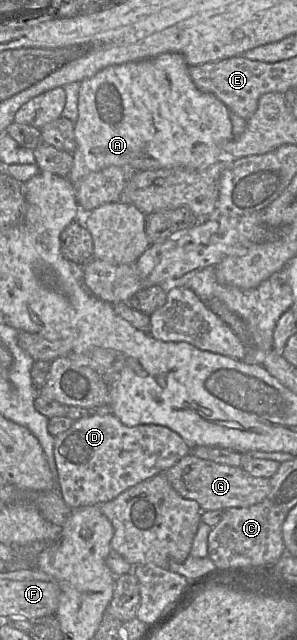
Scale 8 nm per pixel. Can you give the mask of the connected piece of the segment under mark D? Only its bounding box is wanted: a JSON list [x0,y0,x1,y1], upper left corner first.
[54,414,191,510]

